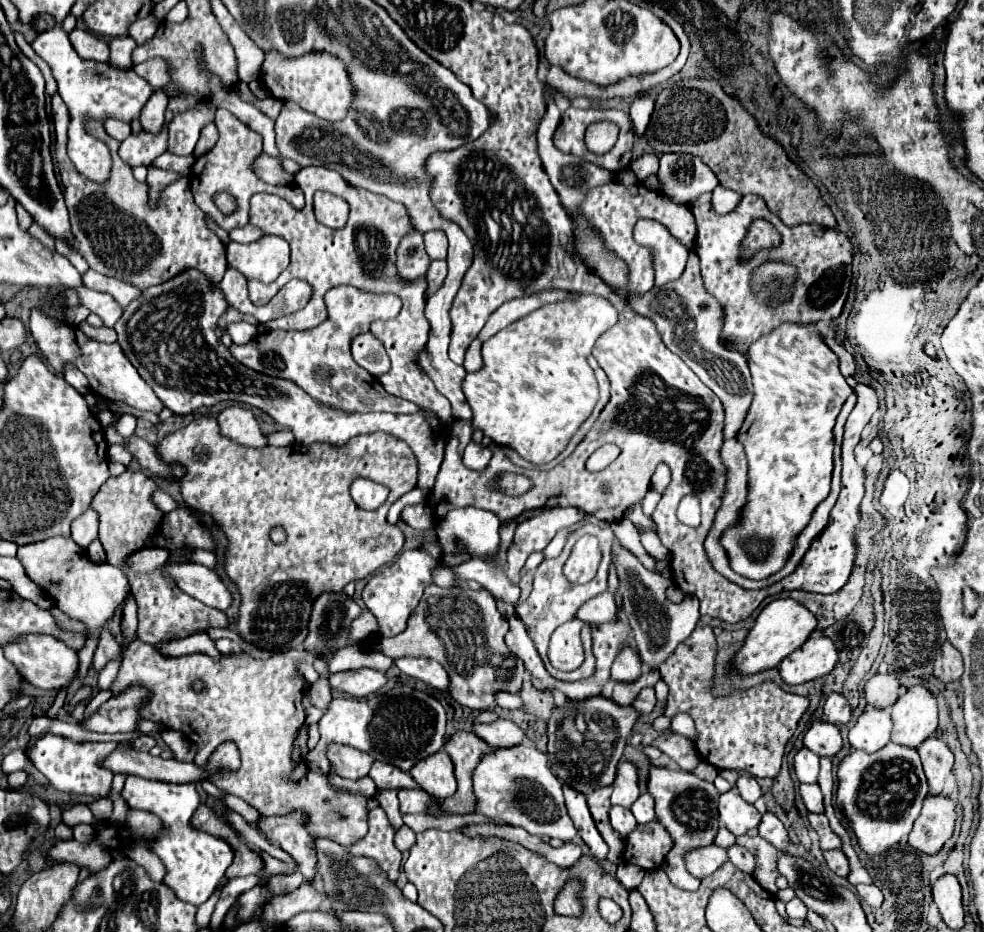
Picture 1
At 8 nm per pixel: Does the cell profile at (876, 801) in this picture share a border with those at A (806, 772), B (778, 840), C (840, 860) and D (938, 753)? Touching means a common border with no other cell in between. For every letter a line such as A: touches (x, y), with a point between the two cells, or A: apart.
A: apart
B: apart
C: apart
D: touches (923, 771)

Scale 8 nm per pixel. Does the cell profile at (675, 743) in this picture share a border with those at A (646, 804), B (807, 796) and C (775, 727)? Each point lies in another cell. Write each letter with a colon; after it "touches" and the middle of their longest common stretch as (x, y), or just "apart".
A: apart
B: apart
C: touches (698, 752)

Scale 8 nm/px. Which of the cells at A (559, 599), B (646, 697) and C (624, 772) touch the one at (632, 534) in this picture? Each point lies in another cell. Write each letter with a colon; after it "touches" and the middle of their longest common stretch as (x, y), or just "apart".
A: touches (613, 532)
B: apart
C: apart

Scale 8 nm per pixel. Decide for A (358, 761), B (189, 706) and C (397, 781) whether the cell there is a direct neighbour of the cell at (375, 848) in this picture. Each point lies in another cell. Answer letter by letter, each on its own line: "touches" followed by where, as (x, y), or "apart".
A: apart
B: touches (366, 832)
C: apart

